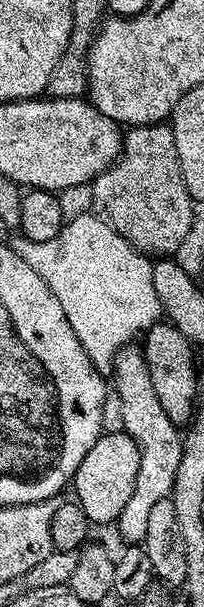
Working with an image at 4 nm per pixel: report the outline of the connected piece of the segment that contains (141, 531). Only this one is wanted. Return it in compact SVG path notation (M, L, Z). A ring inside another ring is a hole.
M127 347L118 352L112 366L114 385L112 381L113 396L120 399L120 415L122 428L136 443L140 451L140 471L136 475L136 487L132 491L132 499L128 499L128 507L120 511L116 522L119 535L123 542L145 542L148 531L148 515L152 512L155 503L170 496L174 486L176 467L182 458L183 434L179 426L168 419L164 407L160 407L160 398L152 387L152 375L148 375L146 358L134 347Z

